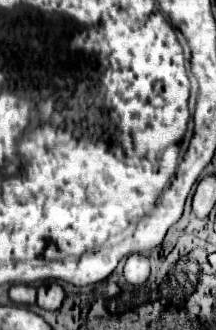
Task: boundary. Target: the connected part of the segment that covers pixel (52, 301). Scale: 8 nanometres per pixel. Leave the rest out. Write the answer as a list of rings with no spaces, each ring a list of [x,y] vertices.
[[[44,282],[38,288],[38,306],[46,310],[56,310],[60,308],[62,300],[64,300],[64,290],[58,282]]]

